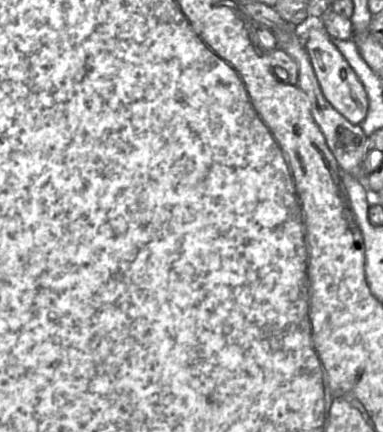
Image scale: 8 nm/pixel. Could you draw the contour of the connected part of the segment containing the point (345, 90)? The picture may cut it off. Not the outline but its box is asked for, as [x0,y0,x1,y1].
[305,23,367,125]

